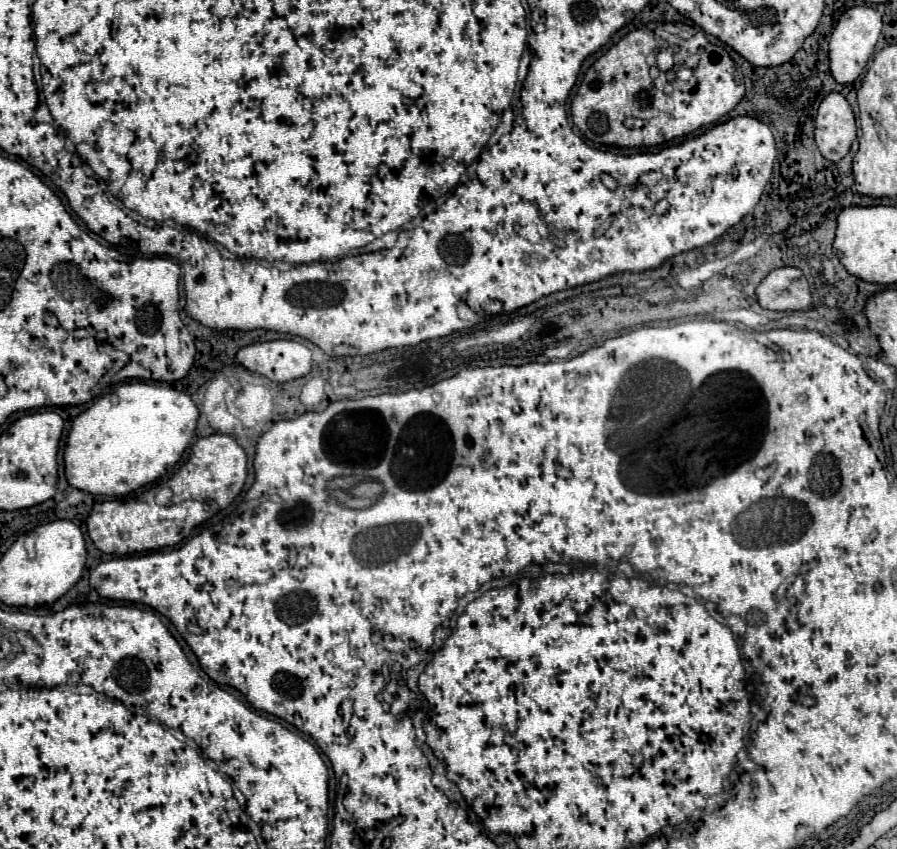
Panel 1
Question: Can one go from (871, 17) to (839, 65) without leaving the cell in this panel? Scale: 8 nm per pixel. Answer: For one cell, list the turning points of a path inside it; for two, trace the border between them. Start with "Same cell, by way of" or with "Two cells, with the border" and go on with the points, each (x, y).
Same cell, by way of (853, 40)

